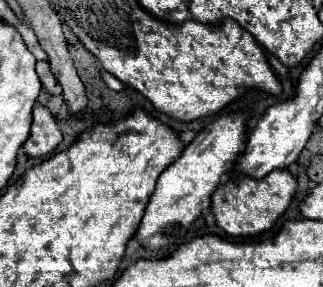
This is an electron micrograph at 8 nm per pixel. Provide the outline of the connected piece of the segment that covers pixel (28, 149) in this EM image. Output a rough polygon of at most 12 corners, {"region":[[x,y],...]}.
{"region":[[46,106],[34,108],[32,132],[24,142],[30,158],[50,154],[62,132]]}

